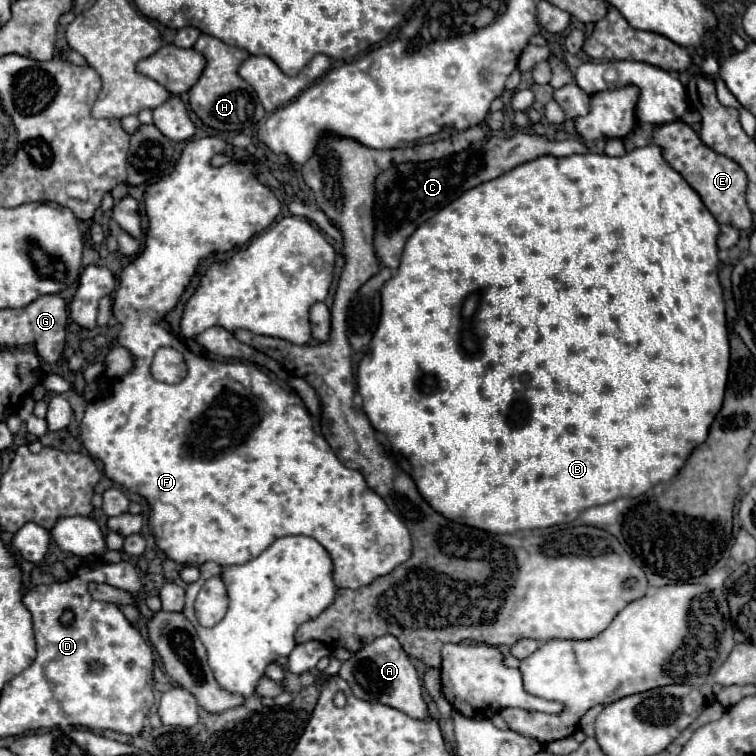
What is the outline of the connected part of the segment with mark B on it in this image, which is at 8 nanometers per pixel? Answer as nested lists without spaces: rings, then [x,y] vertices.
[[[656,144],[634,148],[632,152],[610,158],[606,154],[572,154],[566,158],[556,156],[540,156],[536,160],[530,160],[526,164],[520,164],[518,168],[480,184],[478,188],[470,188],[470,192],[464,192],[458,200],[450,202],[442,212],[426,220],[406,242],[406,248],[402,252],[402,272],[396,272],[384,286],[382,286],[382,316],[378,330],[372,336],[372,342],[368,346],[368,352],[364,354],[362,362],[358,364],[358,392],[362,396],[362,410],[366,412],[370,424],[380,432],[386,442],[390,444],[392,452],[402,460],[412,460],[412,464],[400,464],[410,476],[414,476],[414,482],[418,486],[418,492],[422,498],[444,518],[466,524],[472,528],[480,528],[492,534],[512,534],[516,530],[532,530],[532,528],[548,528],[554,524],[566,524],[574,522],[578,514],[584,508],[608,504],[618,498],[634,498],[642,496],[646,490],[660,482],[668,482],[676,476],[680,466],[684,466],[686,458],[694,450],[696,442],[702,444],[708,436],[708,428],[714,420],[714,416],[720,412],[722,400],[724,400],[724,388],[728,380],[728,330],[726,330],[726,316],[724,316],[724,300],[722,300],[722,288],[718,282],[718,224],[714,216],[708,212],[708,208],[702,204],[700,196],[688,186],[688,182],[668,166],[668,162],[662,156],[662,148]]]

